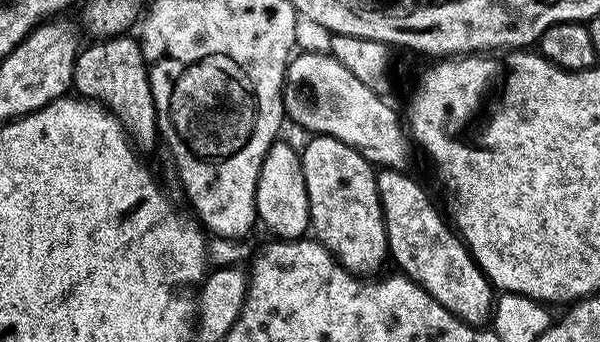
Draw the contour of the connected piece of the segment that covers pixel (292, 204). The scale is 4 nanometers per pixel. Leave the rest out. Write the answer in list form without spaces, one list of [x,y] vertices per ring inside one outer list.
[[[276,142],[272,144],[271,149],[265,154],[265,158],[261,162],[261,170],[259,171],[259,177],[257,178],[257,190],[255,191],[255,214],[256,217],[264,224],[269,231],[272,232],[272,237],[281,240],[298,240],[308,235],[311,228],[311,211],[309,210],[309,194],[305,190],[305,174],[303,173],[303,162],[300,153],[297,148],[294,148],[291,144],[283,144],[284,142]]]

